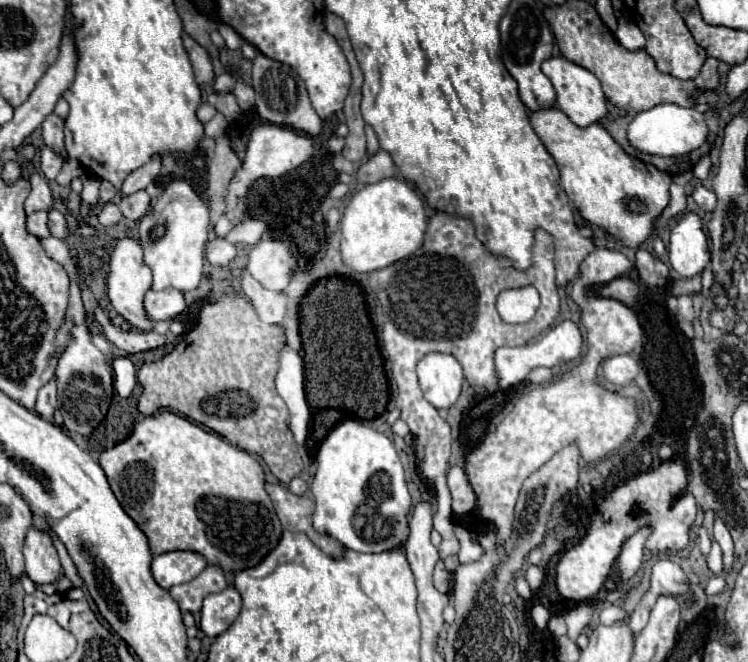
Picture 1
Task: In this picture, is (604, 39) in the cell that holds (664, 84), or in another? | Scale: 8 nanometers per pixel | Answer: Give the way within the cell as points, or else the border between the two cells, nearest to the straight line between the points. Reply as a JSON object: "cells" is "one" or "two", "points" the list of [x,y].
{"cells":"one","points":[[637,64]]}

